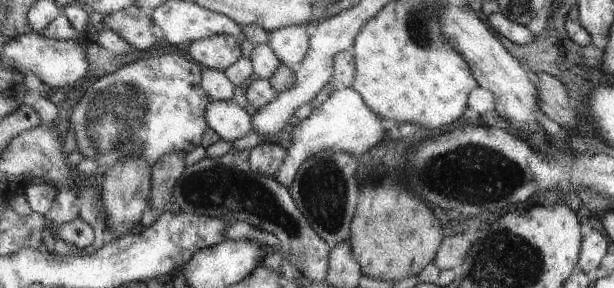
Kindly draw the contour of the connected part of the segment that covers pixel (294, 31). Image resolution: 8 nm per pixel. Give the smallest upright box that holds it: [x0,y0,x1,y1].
[268,23,311,68]

